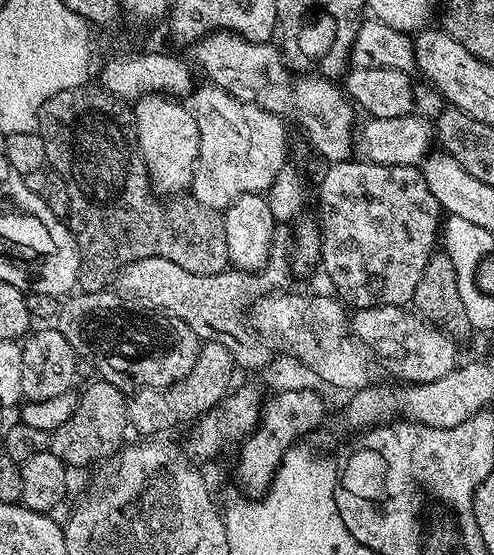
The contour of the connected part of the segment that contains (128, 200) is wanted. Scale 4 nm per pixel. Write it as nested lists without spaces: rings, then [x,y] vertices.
[[[83,87],[80,89],[69,89],[68,91],[60,91],[56,95],[52,95],[52,99],[48,99],[44,103],[44,107],[38,112],[38,128],[36,132],[44,139],[44,155],[46,156],[46,164],[57,176],[64,179],[64,183],[68,187],[68,199],[70,200],[70,211],[68,214],[68,224],[71,233],[74,234],[74,241],[78,244],[78,258],[80,259],[80,267],[78,268],[77,288],[83,293],[100,293],[107,288],[106,285],[117,278],[118,272],[128,263],[132,263],[136,259],[148,259],[149,257],[159,257],[160,259],[172,259],[172,263],[184,267],[184,271],[192,271],[196,275],[216,275],[223,273],[230,265],[230,256],[228,255],[228,239],[224,235],[224,216],[219,210],[212,207],[204,207],[204,203],[200,203],[193,195],[182,195],[171,205],[161,205],[157,201],[155,190],[150,183],[150,176],[146,170],[146,164],[142,158],[142,152],[138,146],[138,129],[134,125],[134,111],[129,104],[123,103],[118,98],[106,92],[101,87]]]

